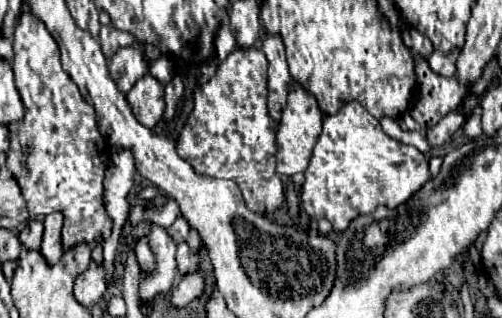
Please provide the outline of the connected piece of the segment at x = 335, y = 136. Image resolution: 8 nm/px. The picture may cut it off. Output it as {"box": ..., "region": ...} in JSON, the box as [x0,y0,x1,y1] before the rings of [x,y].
{"box":[301,101,431,231],"region":[[[351,101],[345,103],[335,115],[323,117],[323,131],[313,147],[311,165],[305,171],[305,183],[301,187],[301,205],[309,217],[315,219],[325,217],[327,221],[331,221],[335,231],[345,231],[355,217],[369,215],[371,211],[377,209],[377,205],[385,205],[389,209],[399,207],[415,191],[419,191],[419,187],[429,177],[431,175],[429,175],[427,157],[419,149],[385,135],[379,121],[363,105]]]}

